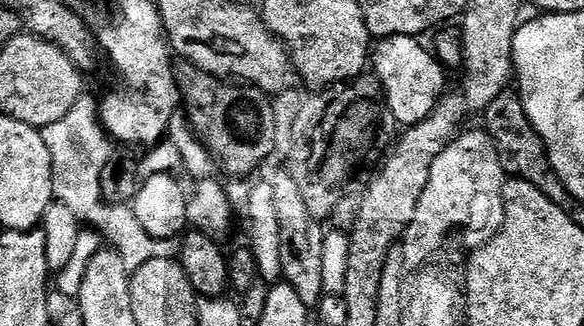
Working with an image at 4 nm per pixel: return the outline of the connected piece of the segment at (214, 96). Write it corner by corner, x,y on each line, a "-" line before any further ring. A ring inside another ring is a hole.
191,64
185,67
184,71
179,71
178,81
186,110
188,106
191,129
211,149
219,169
225,170
229,179
247,179
247,174
254,173
276,150
280,126
276,123
273,99
256,86
218,79
205,70
197,70

